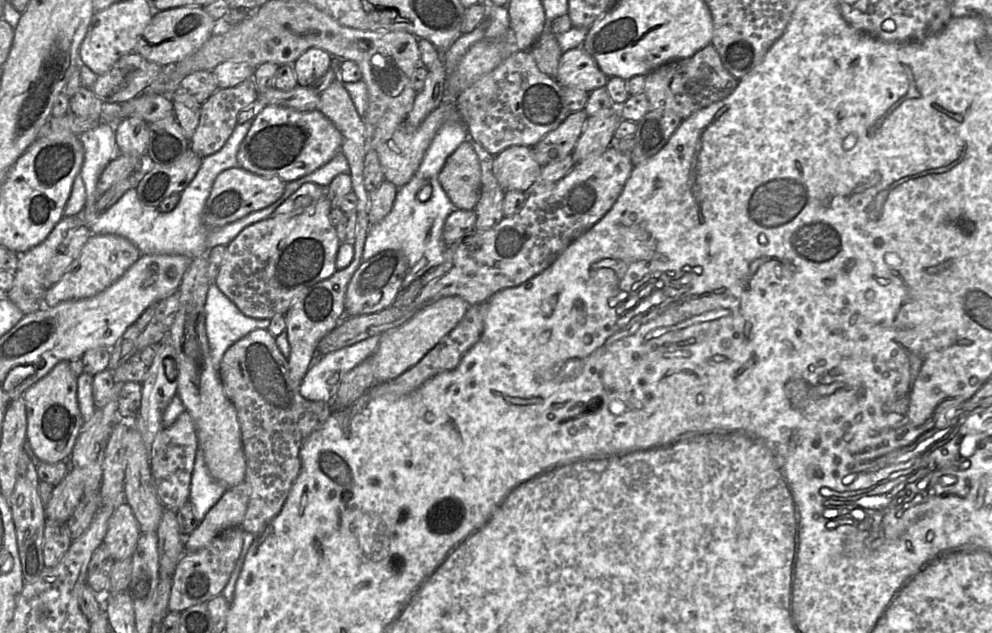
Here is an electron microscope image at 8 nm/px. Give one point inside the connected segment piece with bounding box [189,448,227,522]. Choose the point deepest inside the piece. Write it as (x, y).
(205, 491)

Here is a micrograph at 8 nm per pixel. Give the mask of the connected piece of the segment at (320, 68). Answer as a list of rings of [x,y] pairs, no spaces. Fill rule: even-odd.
[[[309,48],[293,63],[297,84],[308,87],[330,69],[332,56],[321,48]]]

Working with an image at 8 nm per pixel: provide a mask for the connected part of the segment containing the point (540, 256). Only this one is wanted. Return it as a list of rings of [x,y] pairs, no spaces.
[[[611,145],[599,155],[592,156],[574,168],[561,180],[552,184],[535,183],[527,192],[527,199],[521,211],[505,217],[496,226],[487,230],[475,230],[453,247],[453,266],[441,278],[423,287],[412,303],[402,307],[390,306],[380,312],[346,317],[336,328],[324,336],[317,346],[317,358],[351,346],[367,338],[401,326],[420,310],[448,296],[458,296],[470,306],[486,302],[497,292],[516,287],[549,266],[578,238],[591,229],[614,205],[631,175],[633,164],[630,157]]]

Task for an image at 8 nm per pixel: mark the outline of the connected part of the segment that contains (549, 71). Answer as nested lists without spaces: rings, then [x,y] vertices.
[[[547,27],[529,50],[539,70],[556,79],[558,65],[563,52],[556,35]]]

